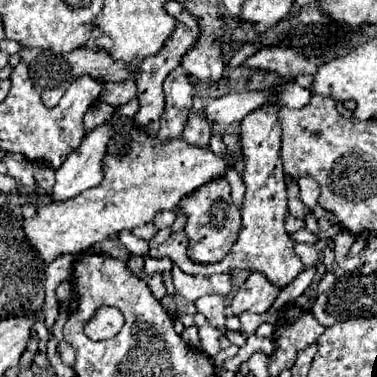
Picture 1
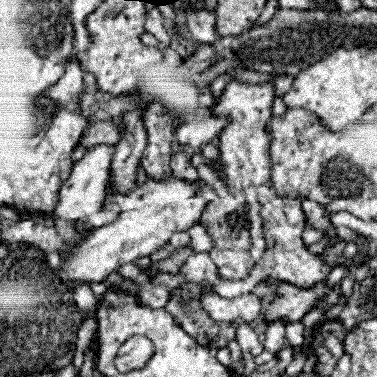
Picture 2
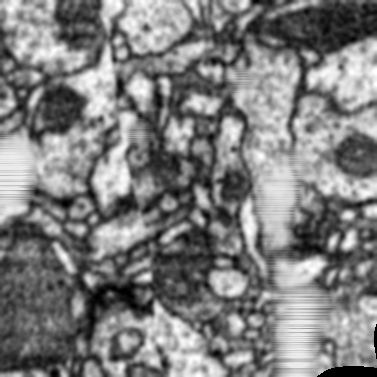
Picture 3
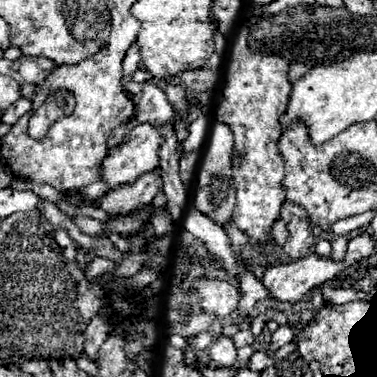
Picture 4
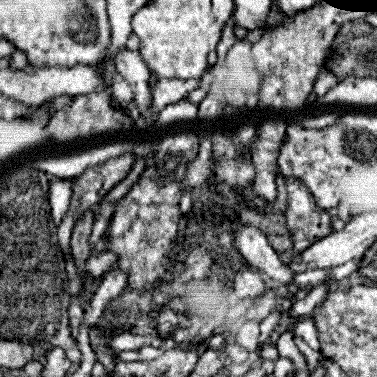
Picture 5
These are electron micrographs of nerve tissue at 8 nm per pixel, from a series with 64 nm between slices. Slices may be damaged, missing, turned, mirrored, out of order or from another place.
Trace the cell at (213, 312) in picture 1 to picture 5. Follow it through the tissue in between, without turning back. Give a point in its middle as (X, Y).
(235, 352)

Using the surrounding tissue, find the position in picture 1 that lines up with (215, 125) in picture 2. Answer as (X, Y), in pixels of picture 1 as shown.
(235, 104)

